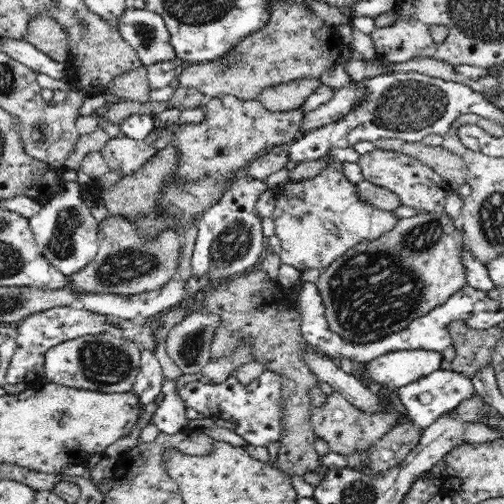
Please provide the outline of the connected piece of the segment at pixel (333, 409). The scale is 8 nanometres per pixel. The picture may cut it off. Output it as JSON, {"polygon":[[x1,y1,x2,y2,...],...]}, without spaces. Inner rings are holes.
{"polygon":[[379,386,373,387,372,390,380,399,380,410,378,411,360,410,344,395,338,396,336,392,334,392,334,396,327,396,326,406,312,408,309,424,312,425,314,436,326,441,331,451,344,456,355,451,372,449,376,441,379,441,390,428,394,428,394,424,398,425,404,419,403,414,400,413,403,407,398,402,396,390,390,391]]}

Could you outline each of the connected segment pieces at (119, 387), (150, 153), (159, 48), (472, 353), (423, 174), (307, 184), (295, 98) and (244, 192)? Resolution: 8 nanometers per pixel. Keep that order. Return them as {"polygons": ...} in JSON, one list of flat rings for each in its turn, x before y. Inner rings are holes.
{"polygons":[[[109,333,85,334,52,346,45,354,43,377,62,386,93,390,101,393,132,391,141,366,138,344,121,335]],[[120,133,120,136,110,139,105,144,101,154,104,156,110,170,123,172,124,176,140,170,148,160,152,160,160,150,136,141]],[[127,6,119,16,117,32,136,51,141,64,146,67,154,63,170,62,176,57,166,23,157,12]],[[466,321,450,322,451,345,456,352,451,371,459,372,471,379,476,372,491,365,493,350,502,332,500,327,476,329,470,327]],[[376,148,361,156,357,163,362,171,364,181,383,186,399,196,401,206,417,208,418,211,441,212,445,211,445,202,449,191,448,182,434,169,429,168,416,158,390,150]],[[334,163,320,171,311,179,302,181,289,180,282,188,278,189,276,204,273,212,275,235,280,239,281,251,279,252,281,264,288,264,301,272,304,270,324,270,336,258,340,258,347,250,361,242,375,241,382,234,395,229,400,219,391,211,384,211,364,202,359,198,355,183,350,182,342,169,344,163]],[[299,79,265,89,257,101,272,112,298,110,306,102,306,98,321,85,320,79]],[[243,176,235,180,230,186,230,190,226,190,222,198,199,218,197,222,198,234,191,257,191,269,194,275,203,274,213,283,218,283,221,281,220,279,224,280,235,273,244,272,250,266,258,268,263,256,262,250,266,250,267,239,262,230,263,220,256,213,256,200,268,189,265,181,248,179,248,176]]]}

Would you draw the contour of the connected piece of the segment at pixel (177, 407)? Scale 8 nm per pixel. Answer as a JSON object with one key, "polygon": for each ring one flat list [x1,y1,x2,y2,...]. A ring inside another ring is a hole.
{"polygon":[[164,378,160,391,164,398,158,403,157,409,152,415,152,422,164,434,176,434,188,427,190,419,186,414,186,406,180,398,175,382]]}

